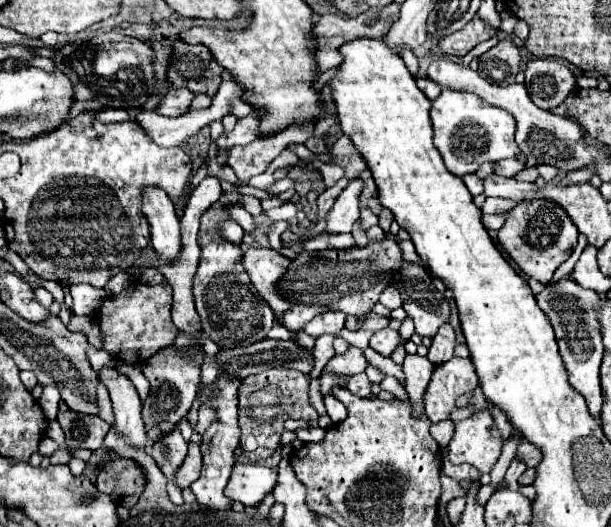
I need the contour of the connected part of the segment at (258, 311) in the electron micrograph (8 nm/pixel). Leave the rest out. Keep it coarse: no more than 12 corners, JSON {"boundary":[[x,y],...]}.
{"boundary":[[223,193],[201,217],[193,277],[201,331],[219,347],[267,337],[275,315],[245,273],[241,249],[215,233]]}

